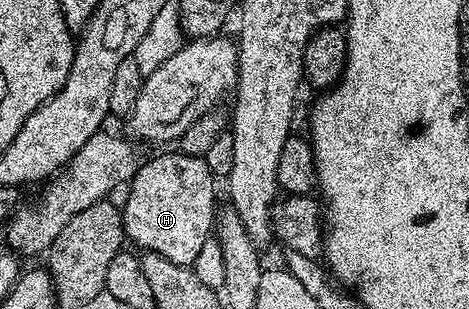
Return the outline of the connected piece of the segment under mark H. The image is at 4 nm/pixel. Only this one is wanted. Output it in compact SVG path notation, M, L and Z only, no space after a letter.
M172 151L163 153L152 161L144 160L129 182L129 188L126 190L127 202L122 202L121 205L126 240L130 244L132 241L133 244L140 245L140 250L169 259L169 263L194 266L201 247L205 247L205 243L212 236L213 226L217 220L215 185L217 179L209 171L206 160L202 157Z

